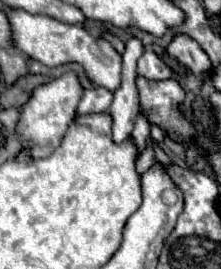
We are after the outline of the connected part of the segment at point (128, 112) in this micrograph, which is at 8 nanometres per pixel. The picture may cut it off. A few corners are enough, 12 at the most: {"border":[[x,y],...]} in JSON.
{"border":[[126,42],[122,86],[110,104],[112,140],[130,138],[140,100],[136,60],[142,42]]}

